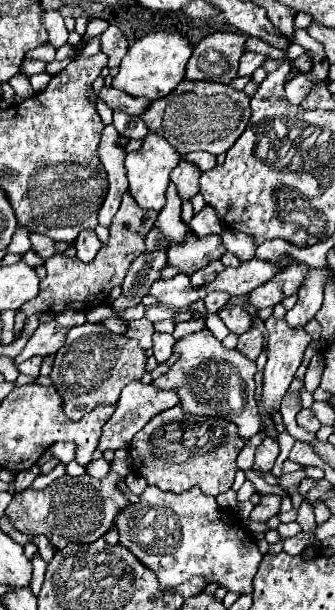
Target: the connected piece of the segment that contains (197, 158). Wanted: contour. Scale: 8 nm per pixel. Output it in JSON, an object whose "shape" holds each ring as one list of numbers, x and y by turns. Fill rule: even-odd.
{"shape":[[205,151,187,153,187,155,185,155,185,159,187,159,189,163,193,163,193,165,197,165,201,171,209,171,209,169,213,169,213,167,217,165,217,161,215,161,215,155,211,155,211,153,205,153]]}

